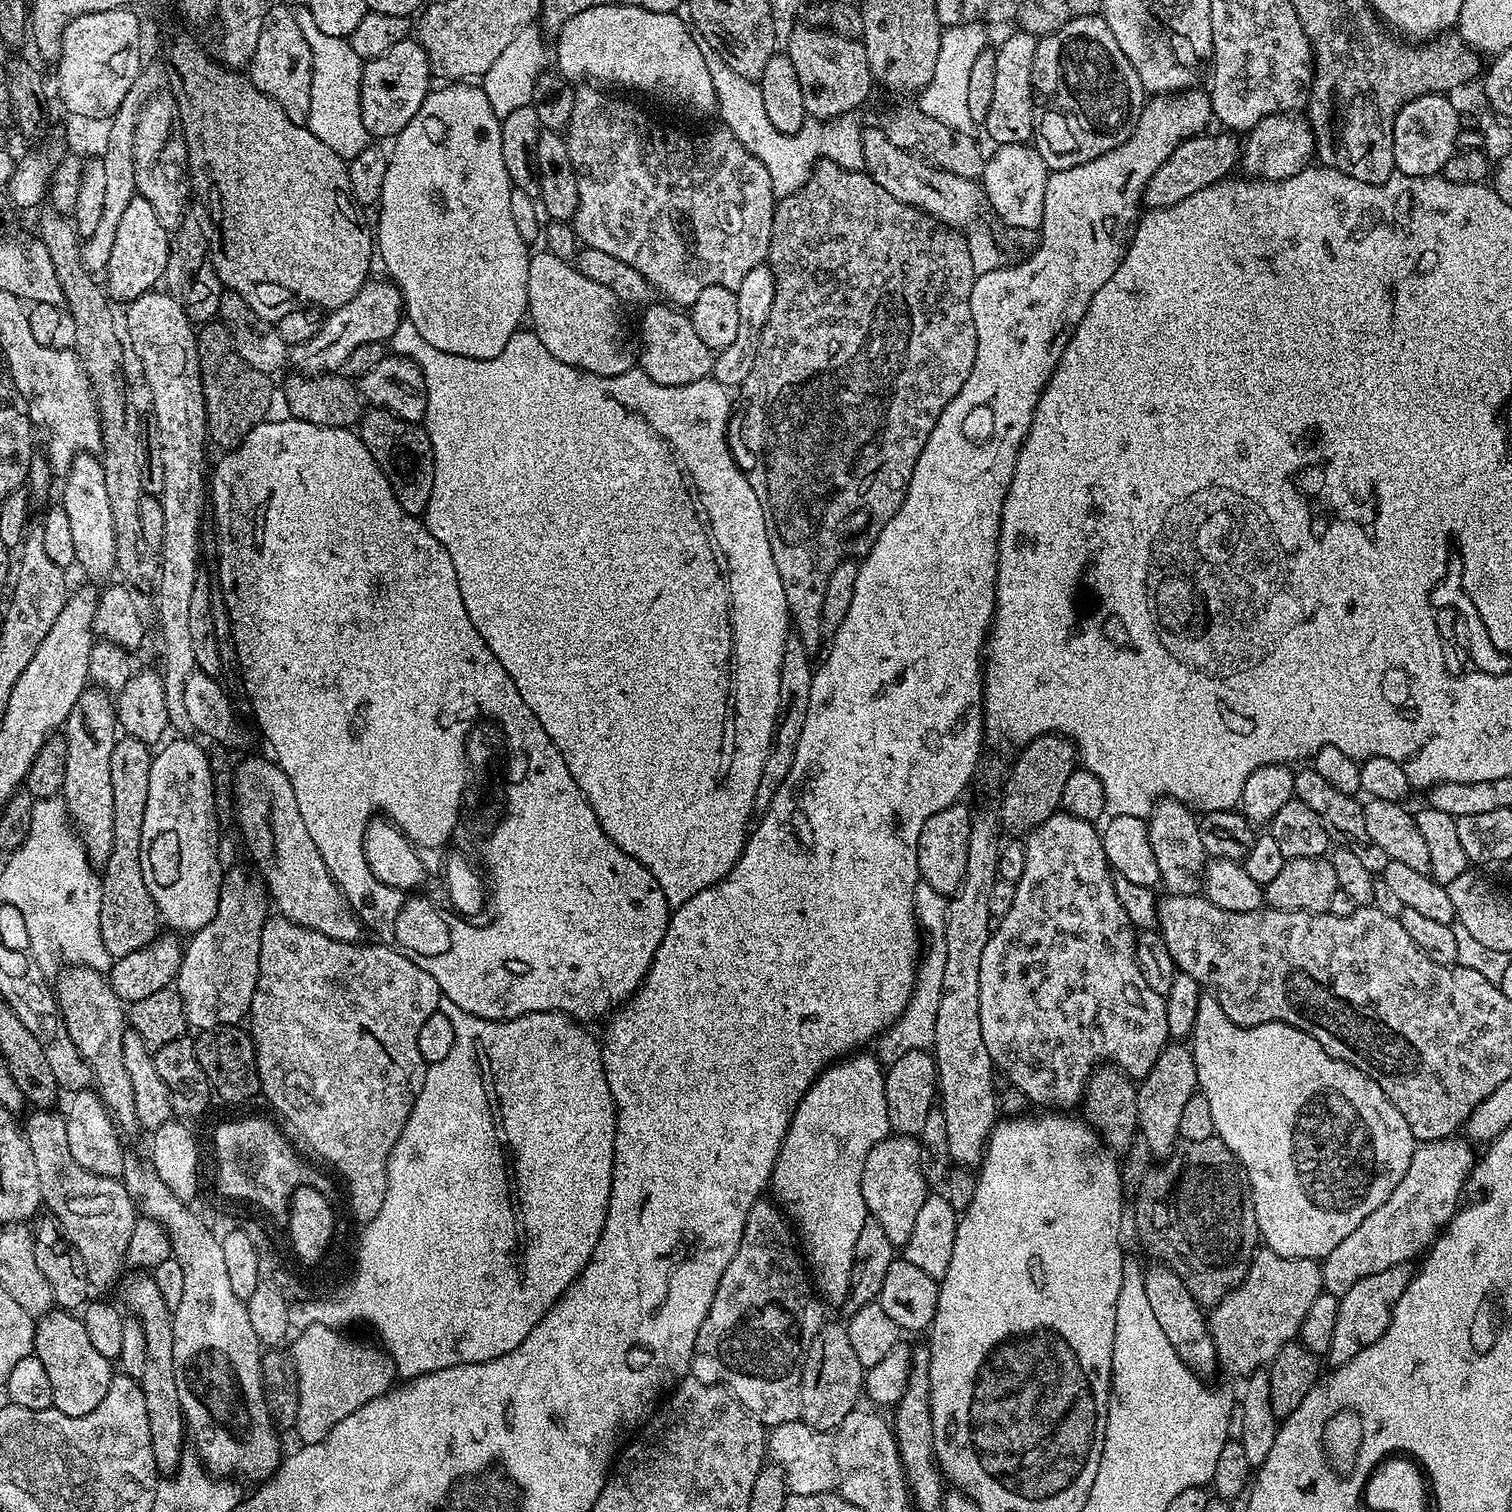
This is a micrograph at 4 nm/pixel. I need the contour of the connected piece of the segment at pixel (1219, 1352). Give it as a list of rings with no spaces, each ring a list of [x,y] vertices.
[[[1266,1246],[1257,1247],[1248,1267],[1246,1278],[1233,1292],[1226,1294],[1207,1313],[1208,1330],[1212,1335],[1216,1363],[1232,1376],[1247,1378],[1254,1372],[1267,1369],[1272,1360],[1282,1350],[1282,1346],[1293,1343],[1299,1337],[1302,1318],[1306,1318],[1307,1311],[1324,1291],[1324,1279],[1320,1273],[1321,1265],[1306,1258],[1282,1258],[1282,1254],[1274,1254]]]

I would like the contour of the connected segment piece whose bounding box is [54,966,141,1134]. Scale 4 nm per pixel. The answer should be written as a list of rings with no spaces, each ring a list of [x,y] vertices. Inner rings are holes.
[[[72,966],[64,971],[68,972],[54,980],[54,991],[60,1016],[66,1022],[66,1030],[70,1030],[70,1038],[74,1038],[78,1054],[82,1054],[82,1058],[90,1066],[94,1090],[112,1116],[117,1129],[124,1134],[139,1133],[141,1127],[138,1114],[134,1114],[134,1086],[130,1083],[130,1074],[122,1059],[122,1038],[126,1031],[125,1005],[118,994],[114,994],[105,973],[79,966]]]

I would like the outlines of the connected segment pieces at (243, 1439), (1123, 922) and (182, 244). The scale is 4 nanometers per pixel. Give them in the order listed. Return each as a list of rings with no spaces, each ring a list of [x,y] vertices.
[[[132,1154],[125,1155],[122,1182],[126,1186],[126,1190],[131,1194],[137,1209],[139,1209],[143,1215],[149,1216],[151,1220],[158,1222],[164,1227],[172,1243],[173,1257],[178,1262],[178,1266],[182,1266],[182,1270],[186,1274],[182,1289],[182,1302],[178,1302],[178,1306],[172,1312],[172,1329],[174,1330],[174,1382],[178,1386],[178,1402],[182,1402],[184,1427],[187,1435],[190,1437],[191,1447],[192,1444],[196,1447],[193,1449],[195,1455],[199,1456],[200,1463],[217,1478],[241,1478],[240,1476],[245,1476],[248,1480],[263,1482],[276,1472],[276,1468],[282,1459],[282,1451],[280,1452],[280,1440],[276,1437],[278,1428],[274,1423],[274,1417],[264,1395],[264,1379],[262,1378],[262,1370],[260,1369],[262,1345],[260,1339],[254,1334],[254,1326],[250,1322],[247,1303],[240,1300],[238,1294],[234,1294],[234,1289],[230,1286],[229,1278],[226,1275],[226,1262],[222,1255],[222,1246],[220,1245],[221,1237],[219,1235],[215,1236],[215,1234],[200,1221],[199,1214],[192,1209],[192,1206],[186,1206],[185,1201],[178,1199],[174,1194],[174,1190],[170,1190],[170,1186],[166,1186],[166,1182],[162,1182],[162,1178],[158,1178],[158,1170],[154,1170],[151,1159],[144,1157],[143,1160],[140,1156],[132,1156]]]
[[[1057,810],[1050,818],[1027,833],[1024,840],[1026,850],[1026,866],[1022,866],[1022,878],[1018,878],[1014,890],[1014,906],[1001,916],[998,930],[990,933],[986,942],[986,950],[982,950],[982,966],[978,966],[978,1018],[982,1022],[982,1042],[986,1042],[986,1050],[990,1053],[993,1065],[1008,1075],[1008,1080],[1015,1091],[1020,1092],[1025,1101],[1044,1104],[1048,1110],[1072,1110],[1081,1103],[1089,1076],[1092,1075],[1098,1062],[1107,1062],[1115,1066],[1127,1076],[1142,1078],[1150,1074],[1150,1066],[1158,1062],[1158,1054],[1164,1052],[1170,1043],[1166,1026],[1166,1002],[1164,996],[1151,988],[1140,973],[1140,963],[1136,961],[1137,933],[1126,918],[1126,910],[1122,910],[1122,902],[1118,902],[1118,894],[1114,890],[1113,871],[1108,866],[1104,853],[1104,841],[1097,825],[1091,820],[1083,820],[1072,816],[1069,812]]]
[[[200,202],[189,207],[182,222],[170,236],[168,261],[162,280],[166,291],[179,302],[188,319],[196,326],[209,323],[220,311],[222,285],[214,263],[214,241],[217,236],[218,229],[214,217]]]

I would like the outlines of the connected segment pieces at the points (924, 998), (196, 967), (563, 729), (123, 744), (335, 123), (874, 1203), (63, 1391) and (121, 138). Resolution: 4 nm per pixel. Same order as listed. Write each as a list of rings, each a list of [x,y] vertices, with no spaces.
[[[919,883],[914,894],[916,922],[920,926],[926,943],[922,948],[920,962],[916,966],[914,990],[908,999],[903,1014],[880,1033],[874,1044],[874,1055],[881,1065],[887,1066],[898,1062],[902,1054],[910,1054],[915,1048],[931,1049],[934,1045],[934,1026],[938,1026],[938,1006],[942,1003],[944,983],[946,982],[946,914],[948,913],[949,897],[938,894],[934,886]]]
[[[232,872],[220,881],[218,910],[206,926],[187,941],[180,973],[174,987],[184,1003],[187,1023],[196,1030],[240,1024],[249,1015],[256,989],[258,966],[248,964],[248,940],[259,941],[264,921],[270,915],[270,900],[263,883],[248,880],[244,872]]]
[[[405,318],[400,321],[398,330],[394,330],[390,348],[395,355],[413,360],[424,375],[428,401],[422,427],[428,431],[430,446],[434,450],[434,490],[430,490],[430,502],[424,509],[422,519],[430,534],[434,534],[434,538],[438,538],[438,542],[446,546],[446,554],[450,554],[450,562],[454,562],[454,574],[458,574],[458,590],[462,590],[462,602],[466,606],[466,614],[470,614],[470,622],[474,622],[474,630],[482,634],[494,658],[502,662],[506,674],[510,674],[514,686],[518,686],[518,694],[522,694],[522,702],[526,702],[526,706],[534,710],[534,718],[542,722],[542,730],[546,730],[554,746],[558,746],[560,757],[564,759],[574,782],[578,782],[582,794],[590,802],[602,830],[606,830],[608,837],[623,852],[642,862],[642,866],[646,866],[646,870],[650,870],[650,874],[658,878],[658,886],[662,886],[662,894],[666,894],[669,909],[681,908],[683,904],[690,902],[690,898],[694,898],[694,894],[698,894],[712,884],[717,884],[720,879],[728,875],[728,871],[736,865],[736,860],[744,852],[744,841],[750,835],[748,819],[754,816],[758,786],[762,782],[762,766],[766,766],[772,735],[776,729],[776,718],[780,715],[778,680],[782,670],[784,647],[790,635],[788,603],[786,594],[782,590],[782,578],[778,578],[778,566],[774,566],[774,554],[770,550],[764,506],[758,502],[758,494],[754,494],[754,486],[750,486],[748,475],[736,465],[736,460],[728,449],[729,389],[711,378],[690,382],[686,386],[662,386],[651,380],[643,370],[623,372],[617,376],[599,376],[583,372],[581,368],[566,366],[566,362],[558,362],[558,358],[554,358],[554,354],[550,354],[550,350],[542,346],[542,342],[531,330],[515,332],[510,342],[506,342],[506,350],[502,350],[498,358],[471,360],[446,354],[446,350],[438,350],[435,346],[430,346],[430,342],[426,342],[422,334],[418,334],[414,322]]]
[[[124,734],[117,739],[114,754],[110,754],[110,786],[114,790],[114,846],[108,861],[102,866],[102,910],[100,911],[100,933],[102,942],[106,942],[106,950],[110,950],[113,958],[125,956],[134,950],[142,950],[158,935],[158,913],[156,903],[146,890],[146,882],[142,878],[142,818],[146,818],[146,798],[150,794],[150,766],[153,753],[149,745],[133,736]]]
[[[306,6],[295,9],[298,26],[310,46],[312,77],[310,78],[310,118],[306,127],[318,138],[326,142],[334,154],[351,158],[370,144],[366,126],[362,126],[362,106],[360,105],[360,83],[362,82],[362,61],[354,54],[351,43],[343,36],[322,34],[314,26],[314,18]]]
[[[889,1134],[882,1142],[878,1142],[878,1146],[874,1146],[874,1150],[870,1150],[870,1154],[866,1154],[866,1166],[862,1166],[862,1198],[868,1207],[869,1217],[882,1222],[882,1228],[894,1246],[902,1246],[908,1241],[914,1230],[914,1221],[918,1219],[918,1210],[922,1210],[922,1202],[926,1202],[930,1195],[925,1169],[921,1141],[914,1136]]]
[[[53,1310],[47,1316],[39,1317],[36,1320],[34,1354],[40,1359],[50,1378],[52,1407],[62,1414],[90,1414],[90,1410],[94,1410],[94,1406],[98,1406],[98,1402],[106,1398],[106,1390],[110,1390],[114,1375],[114,1364],[98,1354],[98,1349],[86,1335],[86,1326],[79,1315],[68,1310]]]
[[[145,67],[135,78],[134,86],[130,86],[130,94],[122,98],[122,106],[112,117],[110,138],[107,139],[106,150],[103,154],[103,162],[106,166],[106,202],[102,205],[102,220],[98,222],[98,230],[90,234],[83,241],[80,254],[85,267],[93,274],[100,274],[105,271],[110,262],[110,249],[114,246],[114,234],[118,231],[118,221],[130,206],[130,198],[137,195],[136,183],[134,182],[134,130],[140,117],[144,103],[149,97],[157,95],[156,88],[162,84],[162,72],[156,68]]]

